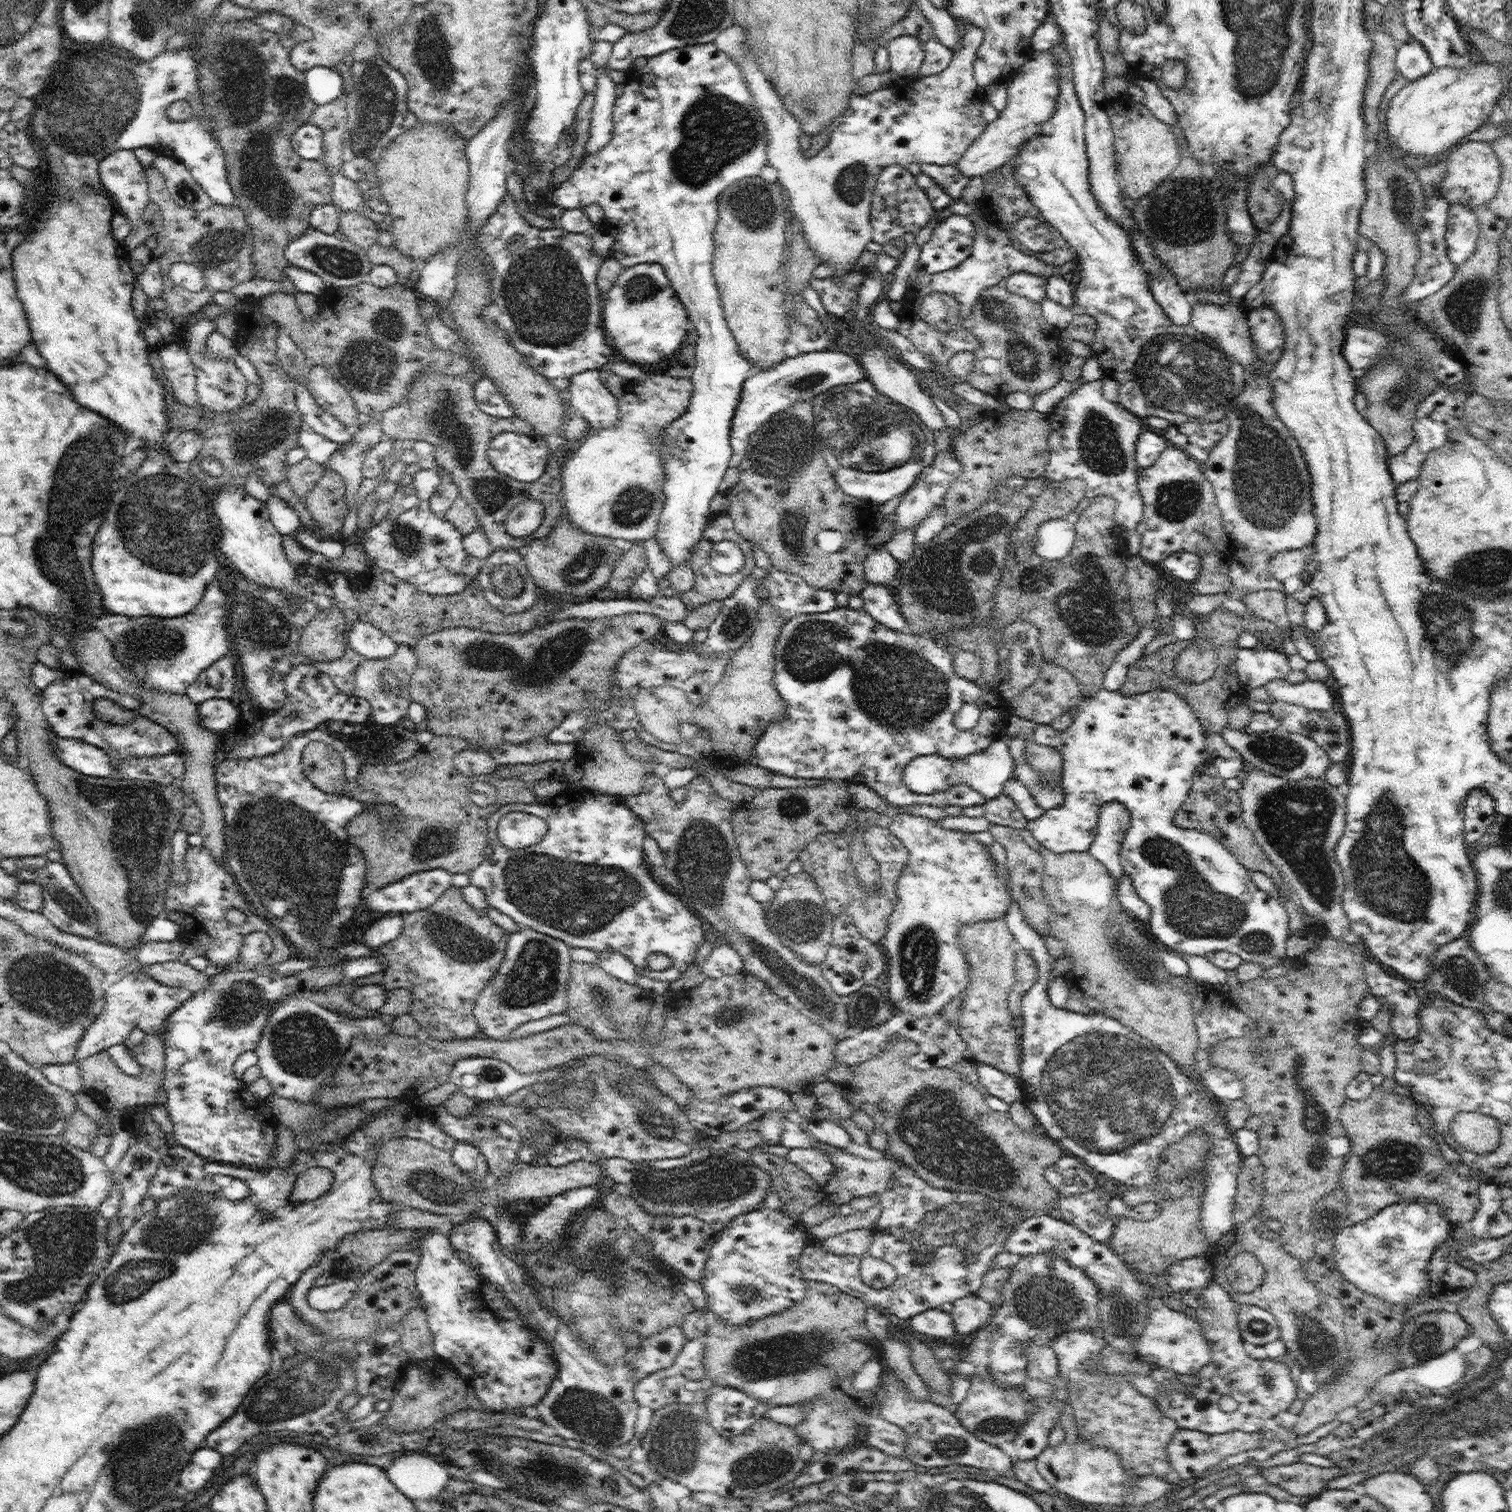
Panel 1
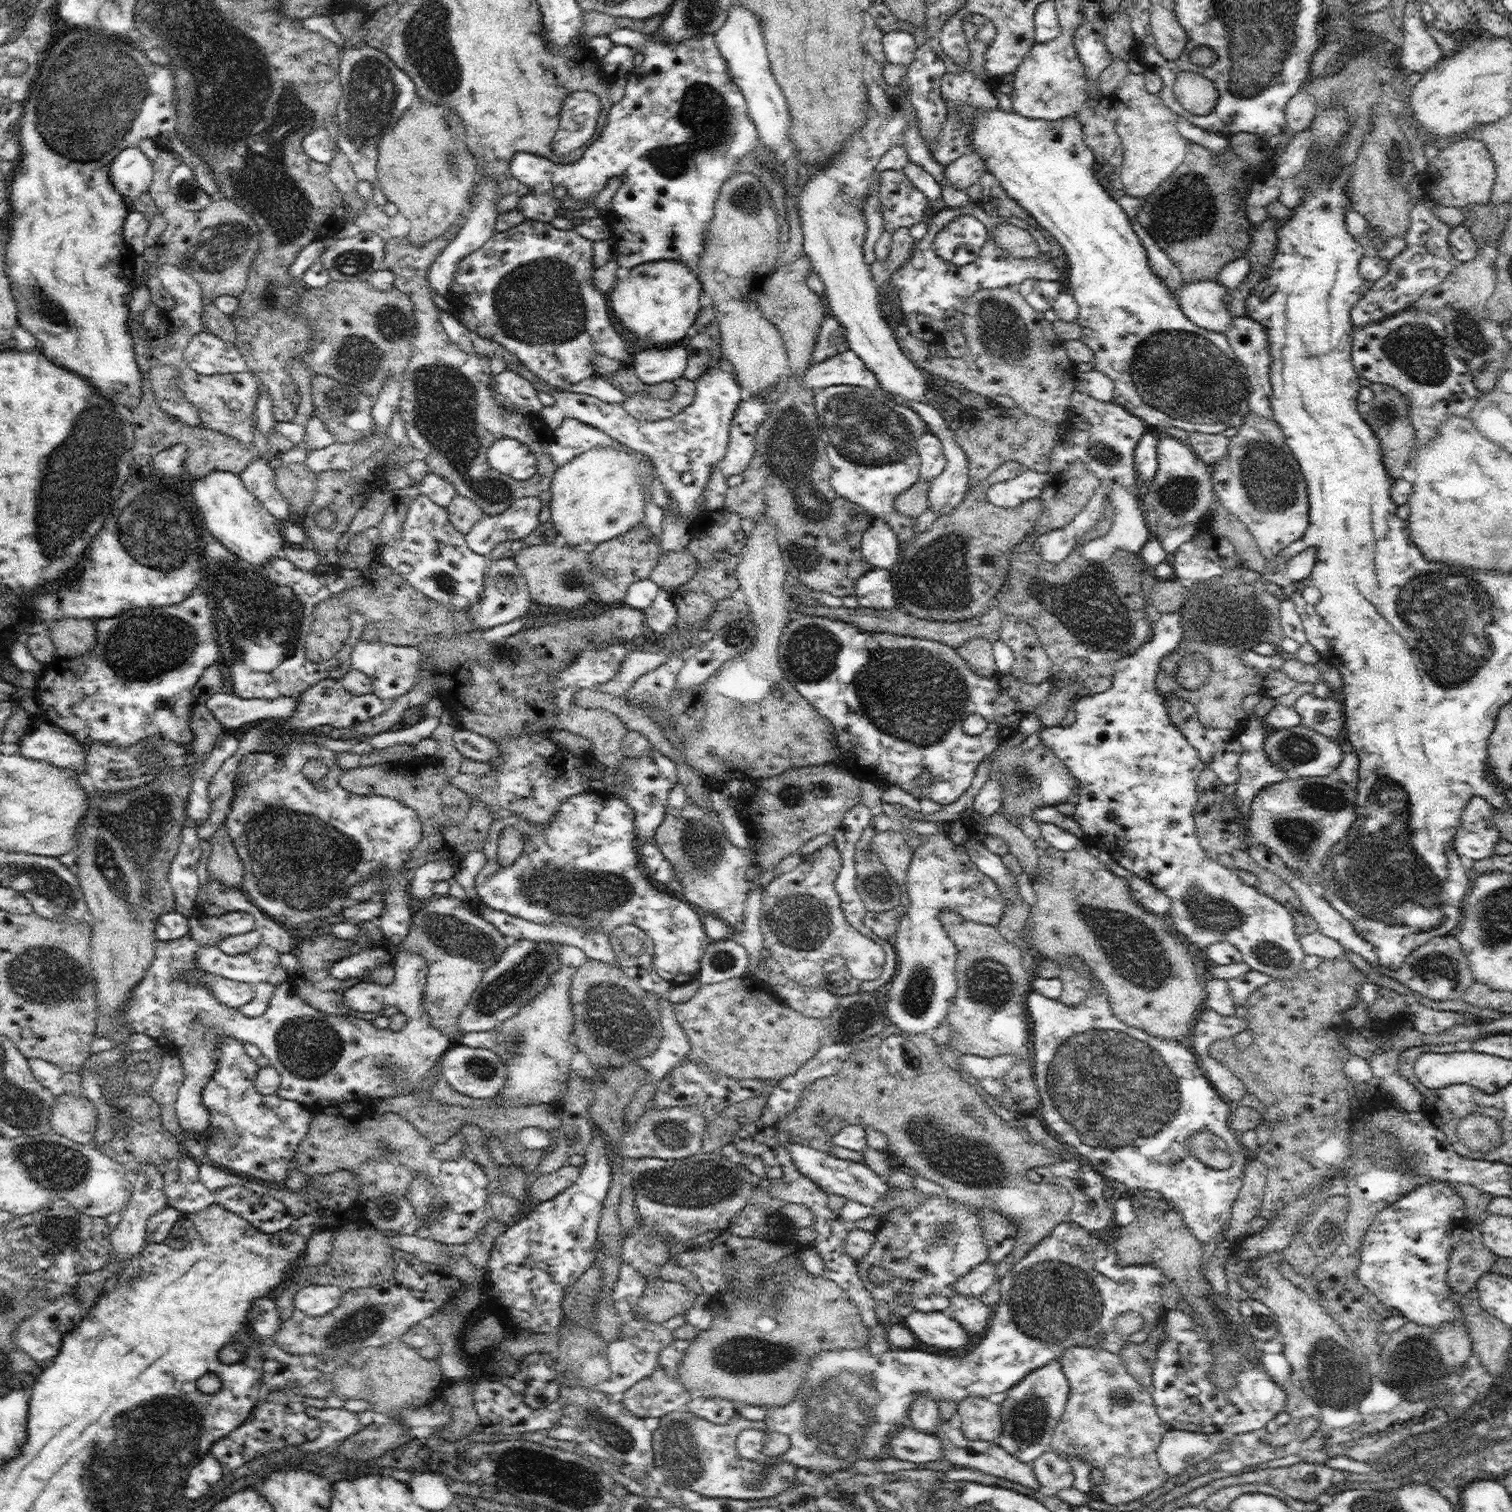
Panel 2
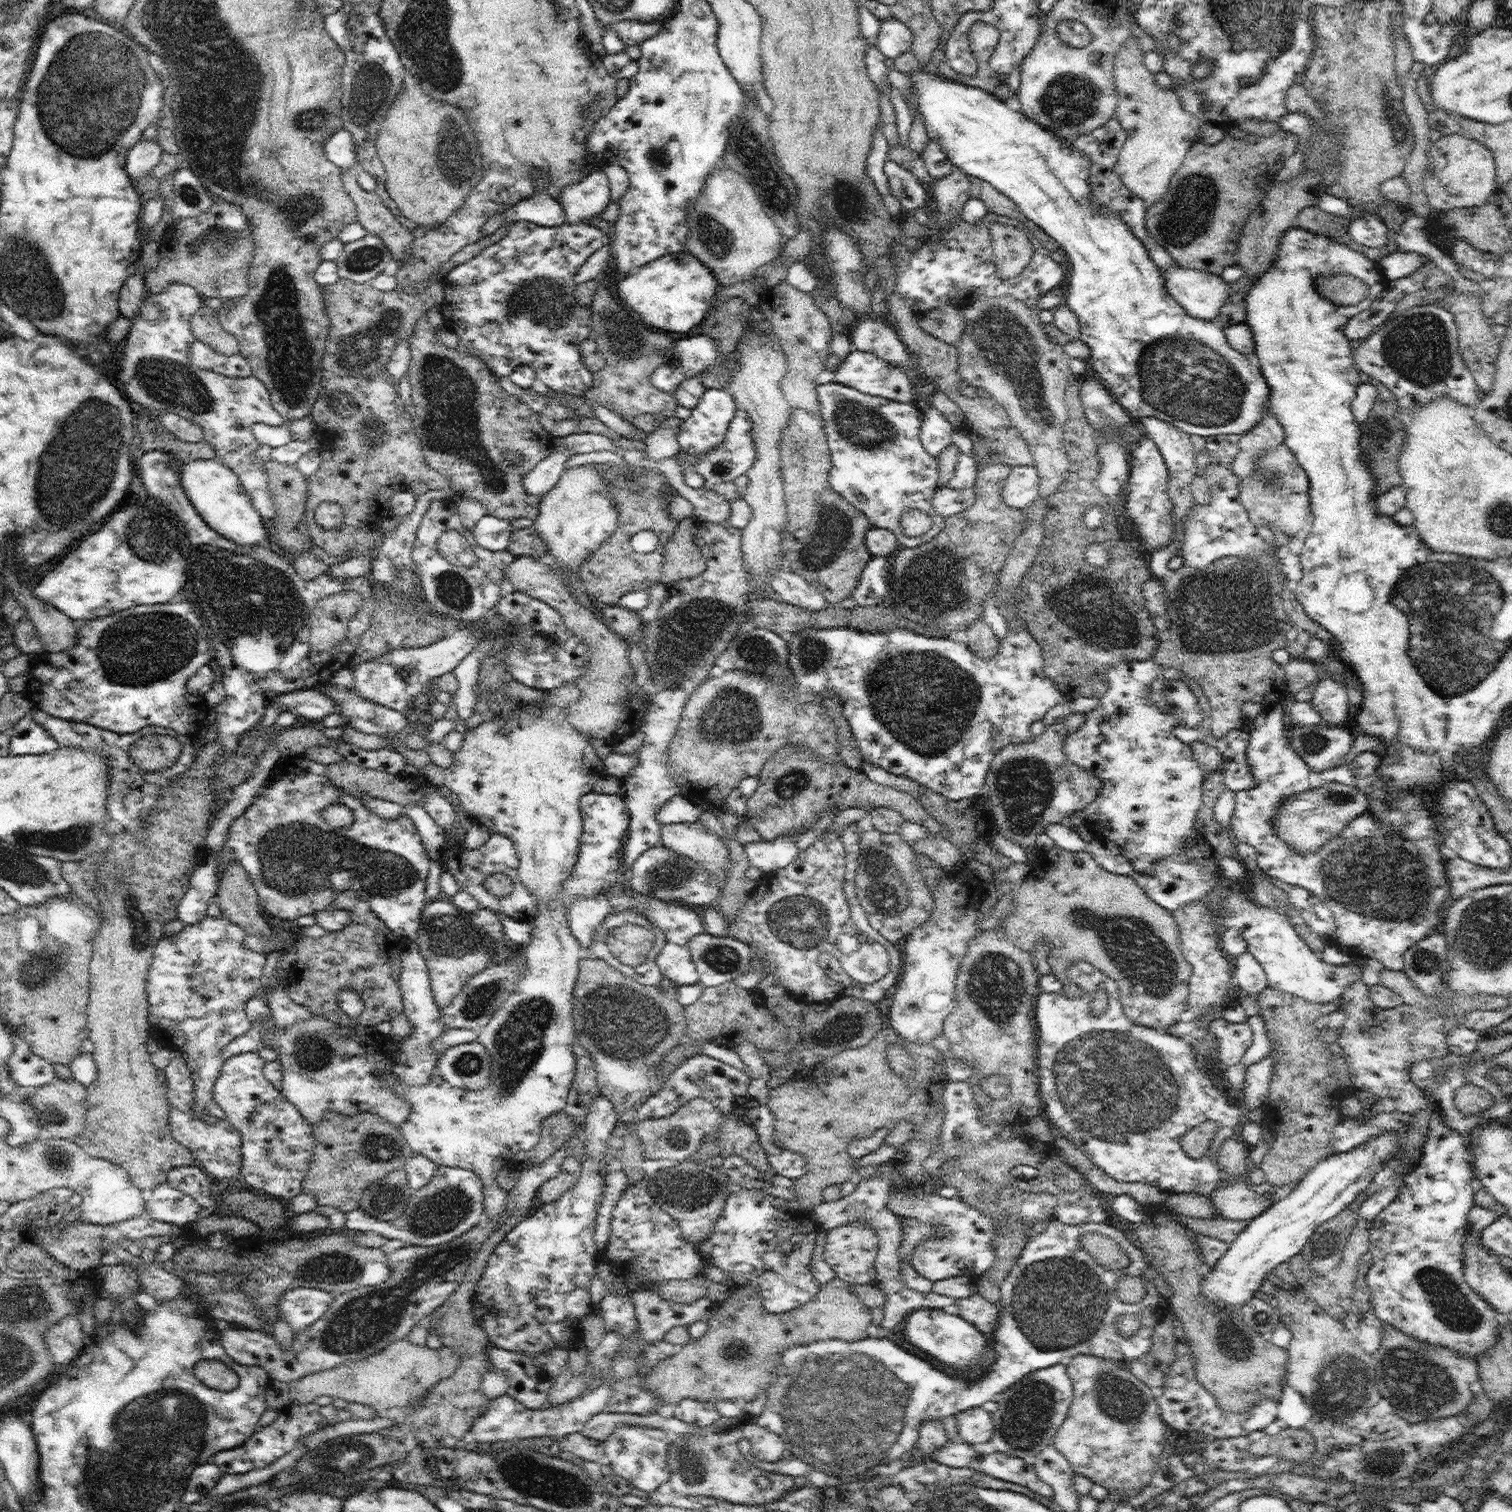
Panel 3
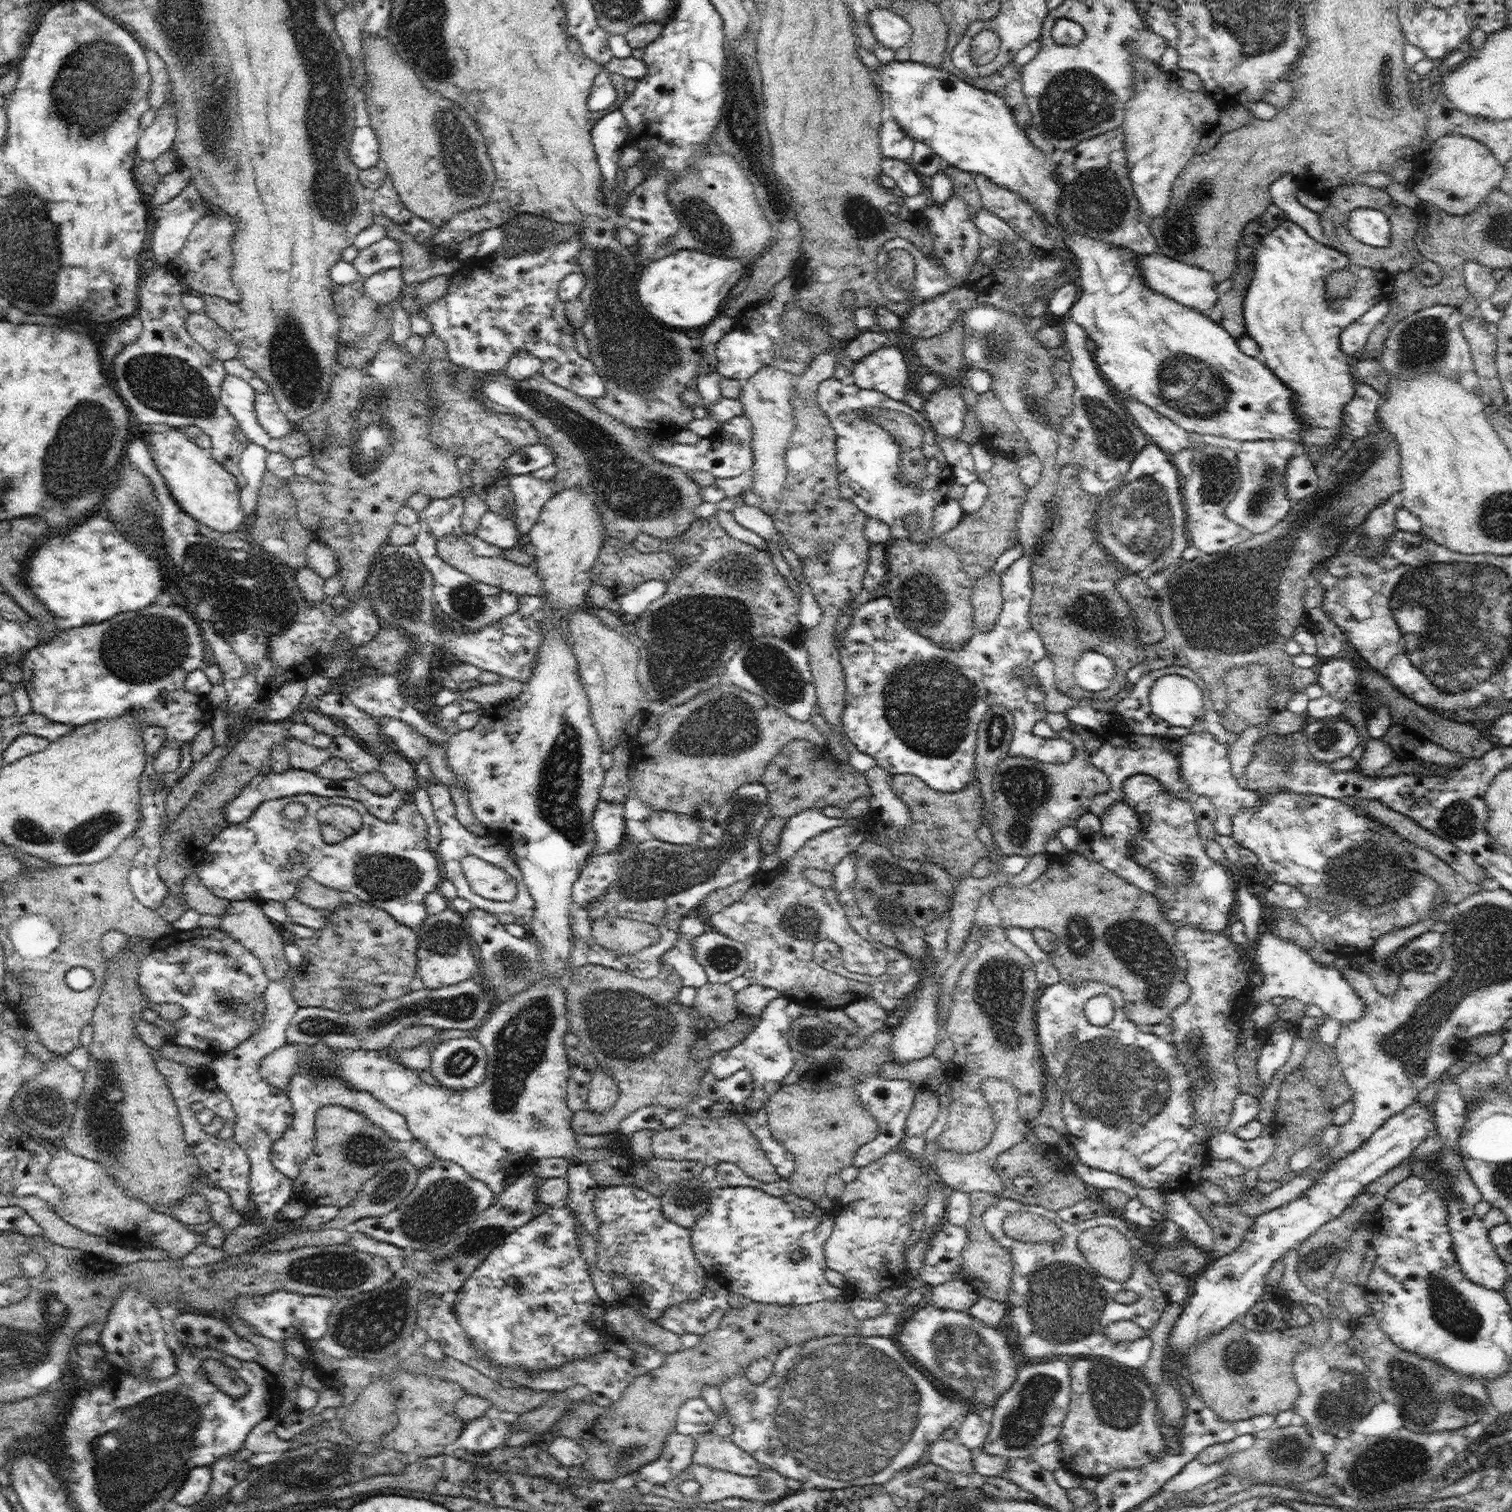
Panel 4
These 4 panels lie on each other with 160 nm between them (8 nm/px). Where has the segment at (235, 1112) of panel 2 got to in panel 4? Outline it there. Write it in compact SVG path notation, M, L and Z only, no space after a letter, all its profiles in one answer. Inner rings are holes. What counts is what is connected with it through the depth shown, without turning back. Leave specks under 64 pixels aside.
M287 973L287 976L280 980L269 980L266 991L264 991L264 1013L262 1013L262 1023L260 1023L258 1031L236 1049L222 1057L216 1057L208 1065L217 1085L228 1094L236 1111L232 1140L244 1149L251 1162L250 1199L256 1203L260 1225L265 1230L275 1230L276 1225L279 1225L276 1221L276 1214L280 1212L284 1203L292 1198L295 1191L293 1179L282 1174L272 1164L270 1156L273 1144L284 1136L286 1130L294 1122L293 1104L286 1091L270 1086L268 1082L262 1080L259 1073L262 1058L287 1043L286 1029L300 1008L291 996L292 985L292 973L290 975Z

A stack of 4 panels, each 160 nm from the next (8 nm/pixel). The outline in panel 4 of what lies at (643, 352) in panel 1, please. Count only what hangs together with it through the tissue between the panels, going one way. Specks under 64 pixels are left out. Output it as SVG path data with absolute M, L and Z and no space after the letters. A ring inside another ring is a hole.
M680 249L661 254L660 258L641 267L637 279L638 298L654 316L668 322L670 326L696 328L710 324L720 315L720 308L726 302L728 293L738 284L744 272L747 272L747 268L739 258L722 258L701 250Z

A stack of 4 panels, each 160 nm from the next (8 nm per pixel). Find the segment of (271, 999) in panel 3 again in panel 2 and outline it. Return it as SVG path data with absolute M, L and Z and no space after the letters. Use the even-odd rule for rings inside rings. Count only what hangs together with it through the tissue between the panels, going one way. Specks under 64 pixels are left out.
M201 974L196 982L208 987L208 990L216 996L216 1000L224 1002L231 1008L238 1009L239 1006L248 1005L256 997L254 986L238 980L222 978L212 974Z

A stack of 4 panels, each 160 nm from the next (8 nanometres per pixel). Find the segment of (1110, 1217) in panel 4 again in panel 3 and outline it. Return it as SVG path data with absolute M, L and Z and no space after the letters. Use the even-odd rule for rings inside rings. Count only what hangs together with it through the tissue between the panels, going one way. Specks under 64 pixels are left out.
M1055 1218L1040 1219L1040 1222L1034 1223L1027 1230L1024 1248L1017 1260L1010 1275L1001 1284L999 1322L993 1330L996 1361L983 1377L970 1378L969 1383L964 1383L957 1376L946 1375L930 1362L895 1344L886 1334L876 1338L861 1338L859 1341L831 1338L793 1346L782 1353L776 1382L767 1390L768 1400L763 1412L753 1418L758 1426L782 1437L785 1451L777 1462L765 1464L751 1453L751 1442L741 1438L738 1446L743 1457L762 1472L790 1475L792 1478L804 1477L817 1488L874 1478L878 1474L874 1466L886 1465L886 1462L893 1465L903 1454L917 1451L920 1427L925 1420L941 1420L963 1410L982 1406L988 1400L995 1400L1003 1390L1022 1380L1028 1373L1058 1364L1064 1356L1088 1354L1136 1365L1137 1360L1146 1356L1153 1345L1155 1326L1172 1311L1168 1299L1162 1298L1150 1281L1144 1282L1146 1294L1140 1302L1128 1304L1120 1298L1117 1281L1128 1274L1140 1278L1149 1269L1149 1262L1131 1236L1116 1229L1109 1220L1068 1225ZM1087 1232L1113 1238L1131 1257L1130 1267L1112 1271L1098 1265L1096 1259L1081 1247L1081 1234ZM1123 1314L1141 1314L1141 1328L1130 1338L1122 1338L1115 1325L1116 1319Z

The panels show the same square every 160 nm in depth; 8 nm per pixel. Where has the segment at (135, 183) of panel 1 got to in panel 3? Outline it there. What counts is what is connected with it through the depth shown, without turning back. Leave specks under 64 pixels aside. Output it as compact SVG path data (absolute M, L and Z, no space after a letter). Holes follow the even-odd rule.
M140 139L129 151L126 156L126 165L124 170L136 182L139 178L151 174L154 166L160 162L160 156L163 153L162 147L156 139Z

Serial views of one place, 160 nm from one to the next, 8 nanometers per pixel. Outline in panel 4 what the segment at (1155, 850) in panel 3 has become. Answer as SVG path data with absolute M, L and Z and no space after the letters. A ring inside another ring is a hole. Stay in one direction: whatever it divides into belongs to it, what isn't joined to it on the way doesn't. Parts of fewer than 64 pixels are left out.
M1112 714L1113 723L1108 727L1106 732L1100 732L1100 740L1104 743L1098 751L1091 754L1090 762L1096 766L1098 770L1101 770L1110 782L1110 789L1104 794L1098 794L1090 803L1088 811L1093 812L1101 820L1107 813L1110 805L1123 802L1126 803L1123 797L1124 794L1124 782L1127 778L1130 778L1133 774L1149 774L1156 778L1156 782L1162 784L1164 792L1166 794L1174 795L1179 799L1192 802L1195 798L1192 791L1188 789L1186 780L1181 776L1181 770L1179 767L1179 758L1176 753L1172 754L1166 747L1166 738L1162 738L1156 734L1144 735L1138 734L1133 731L1124 721L1123 718L1117 718L1117 715Z

